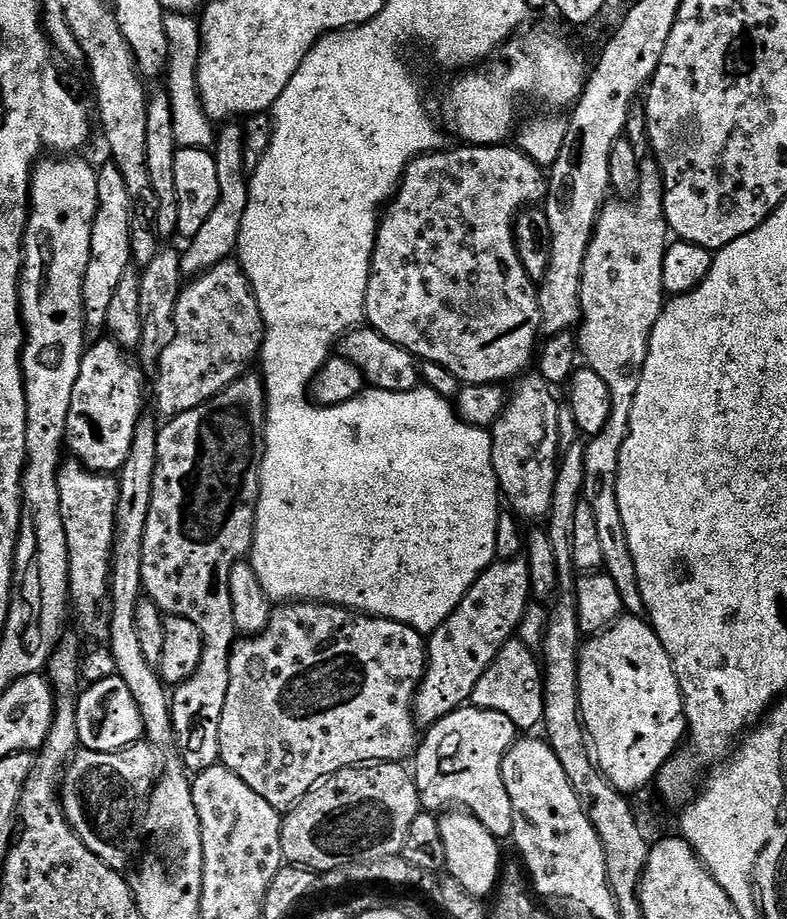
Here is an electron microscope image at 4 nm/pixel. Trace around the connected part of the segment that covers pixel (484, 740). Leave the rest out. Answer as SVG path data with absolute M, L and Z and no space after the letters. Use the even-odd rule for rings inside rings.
M465 706L442 717L437 724L431 725L423 733L414 753L416 768L414 775L420 807L426 812L443 813L455 806L457 809L470 812L490 834L497 838L511 837L514 826L514 806L510 806L510 794L506 794L506 782L502 782L502 764L510 746L518 739L518 730L506 714L498 714L498 710L486 710L475 706Z

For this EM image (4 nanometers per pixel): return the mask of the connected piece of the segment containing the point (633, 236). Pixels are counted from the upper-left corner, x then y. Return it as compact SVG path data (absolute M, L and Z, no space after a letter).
M655 159L640 161L640 196L652 204L656 212L639 212L630 208L629 203L605 203L604 210L596 219L596 229L586 250L582 266L582 290L580 291L580 315L582 323L578 328L578 352L583 363L606 382L610 390L610 418L597 436L591 437L584 447L586 454L586 482L584 483L583 503L590 506L594 514L594 526L598 530L598 547L602 550L603 571L614 578L614 587L622 598L622 606L629 616L645 615L642 602L642 586L638 586L638 569L634 567L634 554L630 554L630 538L626 538L626 526L622 522L622 510L618 510L618 462L622 446L630 434L630 414L634 410L634 398L638 398L638 382L642 382L642 370L648 357L648 343L654 326L662 314L666 303L666 293L662 282L662 262L664 252L670 243L670 229L664 218L664 178Z

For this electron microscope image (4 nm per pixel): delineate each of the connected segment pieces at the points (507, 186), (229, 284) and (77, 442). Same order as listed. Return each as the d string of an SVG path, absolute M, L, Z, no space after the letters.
M459 146L453 152L425 152L417 156L404 169L404 178L400 181L396 195L383 209L380 226L376 229L376 249L372 255L372 273L368 279L364 314L367 323L382 338L390 338L398 346L413 352L421 361L438 362L438 366L446 366L450 374L460 379L461 385L490 384L505 382L516 376L528 363L533 363L538 341L542 336L542 317L540 314L540 298L537 285L526 274L516 252L516 217L529 206L536 206L548 194L546 172L541 165L534 163L519 147L512 146Z
M229 258L218 266L200 273L191 282L185 283L180 291L178 306L174 314L176 333L170 346L162 354L160 363L155 365L156 372L156 408L161 417L180 416L186 410L194 410L207 400L212 400L226 386L230 386L239 376L245 375L248 368L257 363L260 347L264 345L264 319L252 292L248 276L235 259Z
M112 338L89 343L78 370L78 382L74 382L74 394L70 394L64 443L67 451L91 472L119 473L130 458L130 446L134 446L134 430L145 411L145 369L128 356Z

